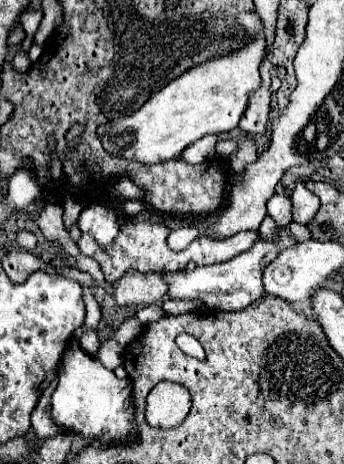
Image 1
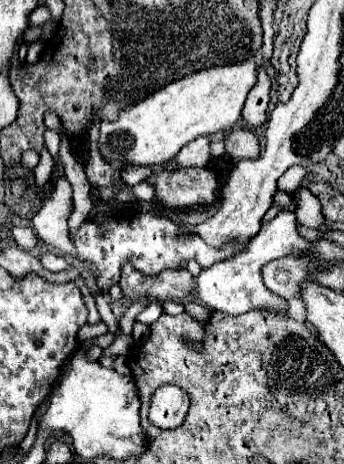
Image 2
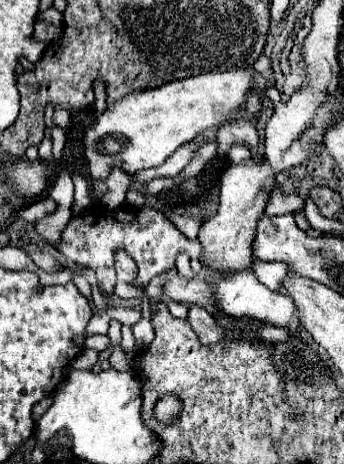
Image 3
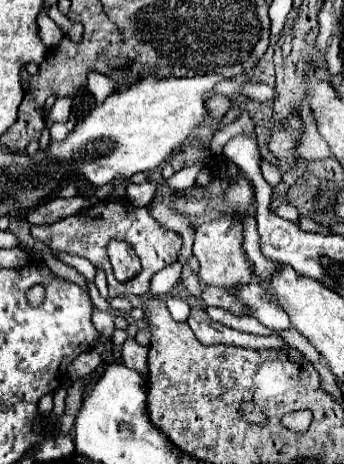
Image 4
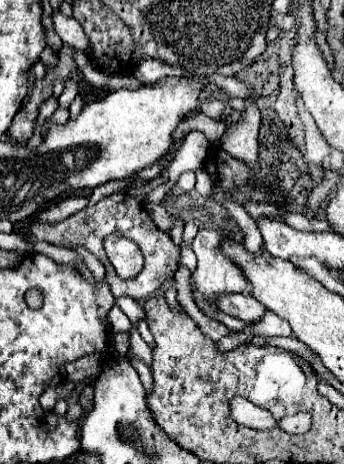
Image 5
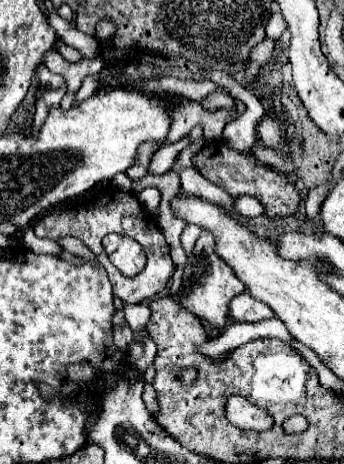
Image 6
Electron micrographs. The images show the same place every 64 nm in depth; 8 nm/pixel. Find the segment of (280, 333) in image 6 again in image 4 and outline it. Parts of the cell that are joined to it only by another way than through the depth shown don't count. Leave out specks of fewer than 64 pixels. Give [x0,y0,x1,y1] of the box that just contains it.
[256,302,290,332]

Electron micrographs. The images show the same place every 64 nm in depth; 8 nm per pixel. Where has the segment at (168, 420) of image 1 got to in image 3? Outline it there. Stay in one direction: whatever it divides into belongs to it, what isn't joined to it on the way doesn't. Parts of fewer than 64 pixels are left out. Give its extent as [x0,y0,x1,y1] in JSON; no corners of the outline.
[156,396,180,422]

